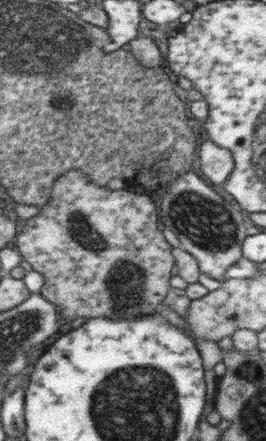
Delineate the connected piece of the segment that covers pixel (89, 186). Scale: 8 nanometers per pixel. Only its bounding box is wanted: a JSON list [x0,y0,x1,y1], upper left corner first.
[16,169,175,322]

